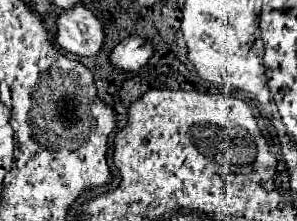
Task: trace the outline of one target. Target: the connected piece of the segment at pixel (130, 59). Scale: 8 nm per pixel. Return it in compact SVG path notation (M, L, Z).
M131 36L121 40L109 54L109 62L113 68L119 70L139 70L147 64L147 60L153 54L153 46L139 36Z

